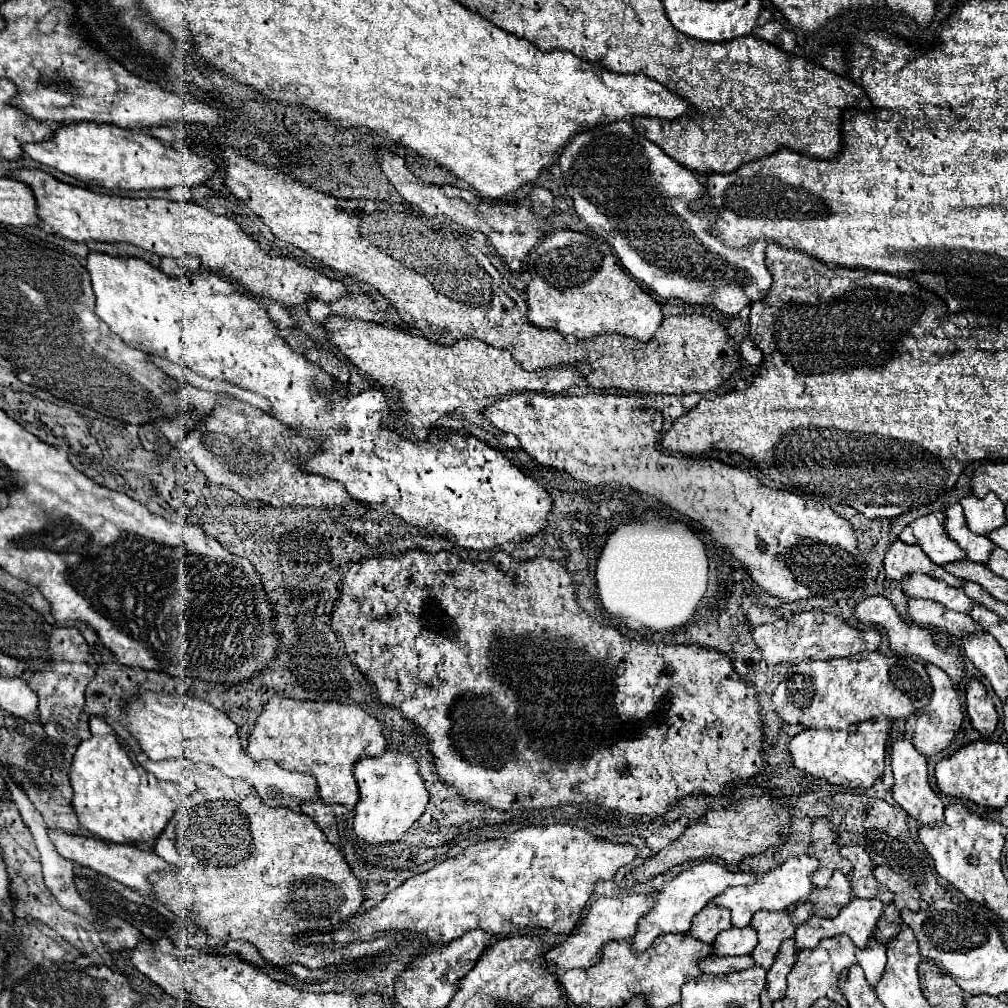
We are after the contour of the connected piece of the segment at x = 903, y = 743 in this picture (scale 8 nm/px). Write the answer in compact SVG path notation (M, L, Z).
M900 736L892 742L892 772L894 772L894 800L908 812L908 816L916 818L920 824L942 824L944 822L944 804L938 798L938 794L930 788L928 782L928 768L926 768L926 756L920 754L908 738Z

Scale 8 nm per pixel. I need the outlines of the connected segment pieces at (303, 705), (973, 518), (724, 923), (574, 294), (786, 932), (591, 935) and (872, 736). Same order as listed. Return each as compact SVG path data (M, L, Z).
M288 696L270 698L256 720L248 738L252 760L274 760L290 772L312 772L324 802L354 806L358 802L358 784L354 780L354 762L362 756L380 756L386 750L382 722L364 712L358 704L296 700Z
M986 494L984 498L964 496L960 500L960 504L964 508L968 528L976 534L986 534L986 532L1006 524L1004 504L998 500L996 494Z
M708 904L704 906L704 910L700 910L700 914L696 914L692 928L690 928L690 936L712 944L716 940L716 936L722 930L728 930L730 924L730 910L728 908L720 908L716 904Z
M552 232L526 258L530 274L527 318L538 328L550 328L564 336L586 338L598 334L624 334L650 338L660 328L660 304L642 290L618 264L612 248L580 232Z
M756 912L750 926L758 932L758 946L752 950L752 958L758 966L770 968L780 944L794 936L796 924L790 912Z
M648 892L648 894L620 894L616 898L608 898L608 896L600 896L592 902L584 922L578 926L578 930L574 930L562 944L554 946L548 950L546 958L550 962L556 962L556 966L560 966L560 972L572 970L572 968L590 968L596 962L600 962L600 952L604 948L606 942L610 940L630 940L636 930L638 930L638 922L644 914L648 914L648 910L652 910L652 904L656 906L656 892Z
M876 718L876 720L862 722L860 730L857 730L857 724L848 726L846 730L848 732L836 729L798 732L788 746L794 766L807 774L812 774L815 778L834 782L836 785L854 786L854 788L872 786L872 782L880 778L884 770L884 754L886 754L886 740L890 732L890 720Z

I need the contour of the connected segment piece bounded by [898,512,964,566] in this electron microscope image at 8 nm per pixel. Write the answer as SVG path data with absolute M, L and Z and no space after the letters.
M932 512L928 516L914 520L900 532L898 538L904 544L920 546L924 554L928 554L928 558L932 558L932 562L936 562L938 566L964 558L964 550L960 550L956 542L944 534L942 512Z

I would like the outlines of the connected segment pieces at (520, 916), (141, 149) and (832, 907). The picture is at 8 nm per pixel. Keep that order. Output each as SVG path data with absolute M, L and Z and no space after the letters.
M568 824L526 826L526 828L516 830L514 834L506 836L506 838L486 840L486 842L478 842L478 844L474 844L474 846L468 846L462 854L444 860L444 862L437 864L427 872L408 878L400 888L392 890L392 892L384 898L384 902L380 902L380 904L374 906L372 910L360 914L360 918L354 916L352 926L354 926L354 930L368 930L370 934L372 934L374 930L388 930L390 934L402 932L402 934L414 936L414 932L416 932L416 934L420 934L420 936L426 936L426 938L430 940L430 944L448 944L452 938L460 938L464 932L474 930L474 928L482 928L482 930L486 930L486 932L490 932L490 934L504 934L504 936L510 936L510 934L514 934L516 930L526 930L526 928L546 928L546 930L550 930L550 932L554 932L554 934L570 934L570 932L578 926L580 916L582 916L582 910L584 910L586 902L590 900L596 882L600 882L600 880L610 880L610 878L618 872L618 868L622 868L622 866L626 866L628 862L632 862L632 860L636 858L636 854L638 854L638 848L632 846L632 844L614 844L614 842L610 842L610 840L596 838L596 836L592 836L588 830L578 828L578 826L568 826Z
M94 122L62 126L54 132L52 140L26 144L24 152L32 160L74 176L84 184L94 184L108 190L168 190L174 186L184 186L184 176L188 176L188 188L196 188L208 182L214 170L214 162L208 156L198 156L188 147L175 149L172 144L164 144L144 130L126 130L120 126Z
M834 872L832 880L828 882L826 888L816 888L808 896L808 902L814 904L814 914L832 918L854 898L854 890L850 884L850 878L844 876L842 872Z

